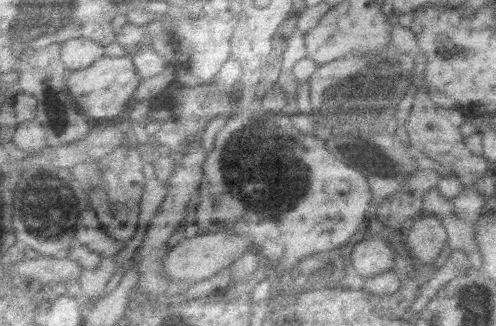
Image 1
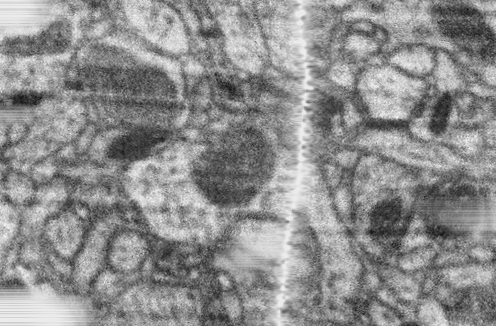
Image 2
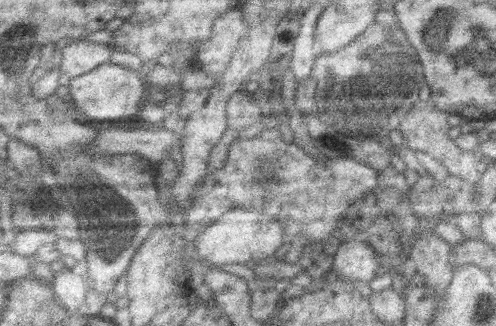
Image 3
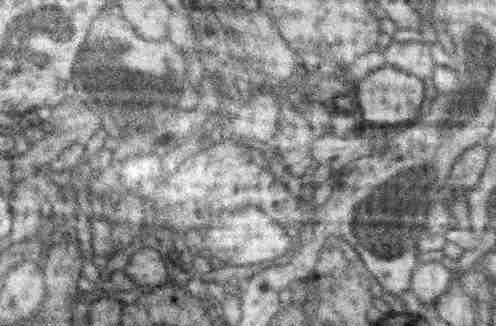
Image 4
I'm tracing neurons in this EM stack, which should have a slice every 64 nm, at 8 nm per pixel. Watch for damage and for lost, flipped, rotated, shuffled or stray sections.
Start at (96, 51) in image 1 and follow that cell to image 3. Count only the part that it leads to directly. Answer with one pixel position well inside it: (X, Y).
(78, 59)

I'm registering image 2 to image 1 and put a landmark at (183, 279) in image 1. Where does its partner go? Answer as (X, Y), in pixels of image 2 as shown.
(304, 285)

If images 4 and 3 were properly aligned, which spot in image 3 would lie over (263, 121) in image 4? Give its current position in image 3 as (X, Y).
(236, 115)

